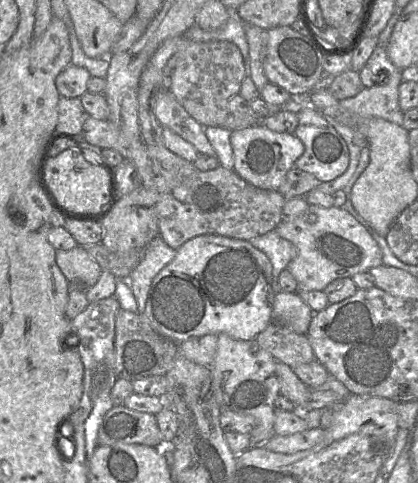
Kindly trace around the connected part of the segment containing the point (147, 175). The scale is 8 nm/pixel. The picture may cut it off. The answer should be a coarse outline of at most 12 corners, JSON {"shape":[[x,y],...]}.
{"shape":[[86,119],[77,136],[133,162],[159,194],[174,250],[200,235],[249,241],[275,230],[286,200],[220,165],[166,170],[142,141]]}

